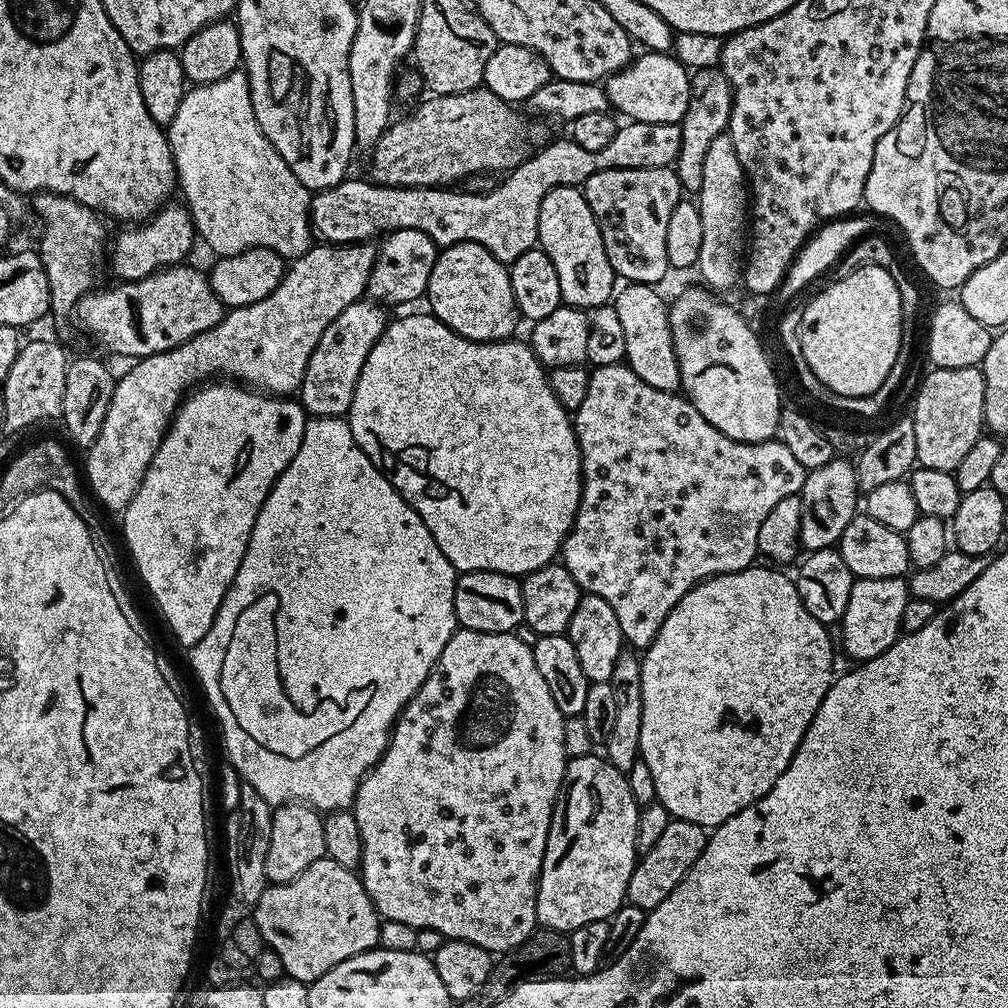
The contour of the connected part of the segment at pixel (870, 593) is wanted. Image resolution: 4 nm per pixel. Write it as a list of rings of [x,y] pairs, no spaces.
[[[895,576],[894,578],[856,578],[850,590],[850,602],[846,602],[846,614],[839,625],[840,640],[844,643],[844,652],[853,656],[853,661],[863,662],[878,658],[893,642],[902,635],[902,614],[906,611],[906,602],[910,598],[909,581]]]

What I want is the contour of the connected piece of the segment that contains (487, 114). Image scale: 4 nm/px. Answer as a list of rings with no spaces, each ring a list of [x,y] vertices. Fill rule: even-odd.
[[[483,86],[472,88],[469,92],[445,96],[432,94],[427,98],[429,100],[422,101],[409,116],[404,116],[401,120],[393,119],[372,147],[370,180],[374,184],[385,184],[395,188],[439,188],[455,185],[455,180],[466,179],[468,172],[488,171],[504,174],[517,168],[549,139],[548,128],[544,125],[547,123],[536,118],[527,120],[516,109],[519,107],[498,98],[498,94]]]

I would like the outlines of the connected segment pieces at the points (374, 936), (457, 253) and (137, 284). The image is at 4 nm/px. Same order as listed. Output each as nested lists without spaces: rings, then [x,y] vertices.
[[[329,858],[306,866],[298,878],[285,884],[269,883],[254,906],[256,925],[267,947],[282,958],[285,973],[310,985],[326,970],[368,952],[380,942],[382,917],[353,869]]]
[[[452,244],[437,255],[434,270],[430,270],[427,300],[431,315],[468,340],[507,340],[517,335],[512,273],[480,244]]]
[[[181,262],[171,268],[161,268],[160,271],[141,280],[130,280],[117,283],[117,288],[108,288],[105,292],[89,290],[76,304],[75,319],[80,319],[80,324],[101,344],[120,356],[143,358],[169,352],[179,344],[186,343],[190,338],[210,330],[219,324],[226,311],[224,305],[214,294],[212,281],[196,268],[191,268],[191,263]]]

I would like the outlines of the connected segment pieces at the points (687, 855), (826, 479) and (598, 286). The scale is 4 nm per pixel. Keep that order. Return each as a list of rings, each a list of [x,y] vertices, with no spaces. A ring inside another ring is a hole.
[[[669,819],[664,833],[650,850],[650,854],[639,857],[630,874],[627,903],[645,910],[657,908],[680,885],[682,878],[698,862],[702,850],[708,844],[709,833],[702,826],[685,820]]]
[[[833,458],[826,466],[811,469],[804,477],[804,488],[798,493],[802,518],[800,519],[800,546],[805,553],[823,548],[836,548],[842,538],[842,530],[858,514],[856,503],[861,503],[862,493],[855,463],[850,459]]]
[[[579,187],[550,190],[550,194],[542,198],[536,225],[539,247],[543,248],[550,262],[554,262],[554,270],[558,270],[561,301],[567,307],[585,310],[600,308],[607,300],[609,303],[613,299],[618,277],[612,271],[610,258],[606,258],[600,227],[583,191]]]

